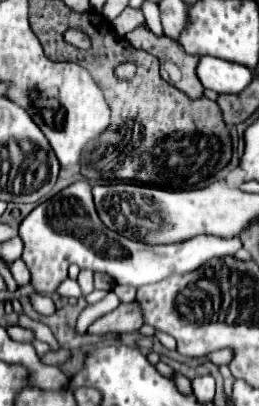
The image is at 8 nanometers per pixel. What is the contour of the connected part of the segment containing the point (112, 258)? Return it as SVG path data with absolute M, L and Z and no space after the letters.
M86 180L74 182L50 200L38 204L20 224L20 238L24 242L22 260L32 274L32 286L40 294L52 294L68 276L68 266L78 264L82 270L106 272L116 284L144 286L160 282L172 274L186 274L200 268L212 258L234 256L242 242L240 238L220 236L196 236L186 242L150 246L128 240L102 224L92 202L92 188Z

